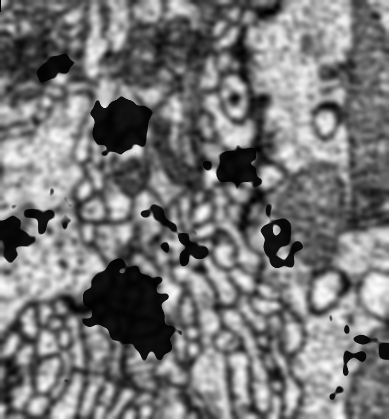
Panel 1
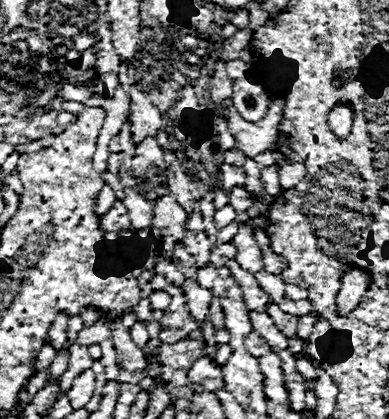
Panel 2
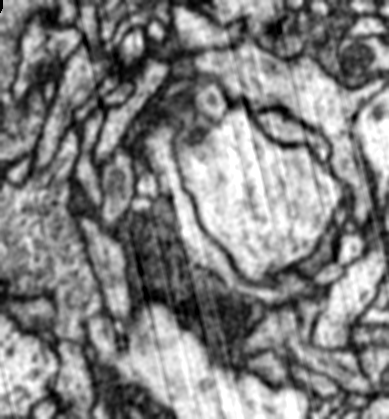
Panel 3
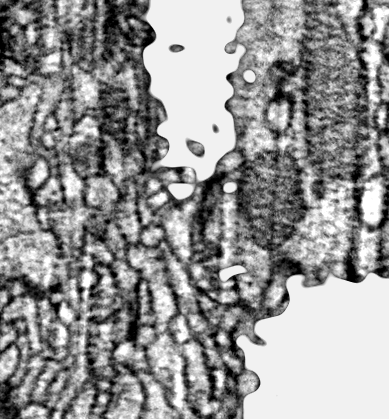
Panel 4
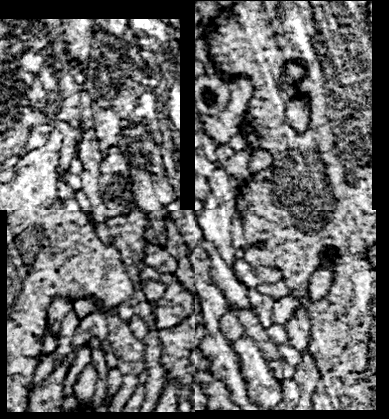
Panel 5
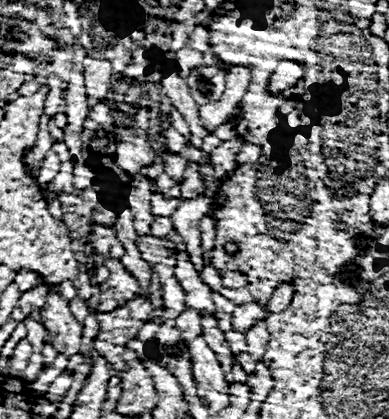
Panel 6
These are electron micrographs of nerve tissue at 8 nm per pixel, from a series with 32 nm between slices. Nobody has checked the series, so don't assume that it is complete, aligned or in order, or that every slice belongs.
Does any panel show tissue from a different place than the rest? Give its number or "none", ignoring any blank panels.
3

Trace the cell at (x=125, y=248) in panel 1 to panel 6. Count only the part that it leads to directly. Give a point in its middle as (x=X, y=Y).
(x=78, y=208)

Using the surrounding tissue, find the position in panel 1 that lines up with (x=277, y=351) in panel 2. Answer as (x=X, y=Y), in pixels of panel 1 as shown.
(x=245, y=350)

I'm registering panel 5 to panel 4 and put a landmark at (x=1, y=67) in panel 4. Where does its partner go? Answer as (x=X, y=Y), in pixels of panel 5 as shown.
(x=21, y=117)

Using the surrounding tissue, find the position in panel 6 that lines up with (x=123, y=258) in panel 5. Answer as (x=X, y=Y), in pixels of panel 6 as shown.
(x=72, y=239)

